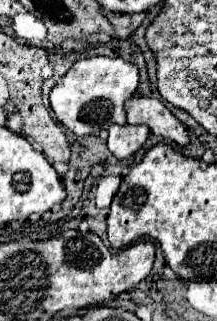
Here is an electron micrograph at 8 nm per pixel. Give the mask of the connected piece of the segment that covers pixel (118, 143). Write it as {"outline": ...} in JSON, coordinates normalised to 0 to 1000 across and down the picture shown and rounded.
{"outline":[[[516,386],[507,424],[498,424],[498,461],[553,498],[599,492],[627,467],[645,467],[664,455],[682,417],[691,417],[682,393],[608,393],[608,386],[535,393],[535,386]]]}

